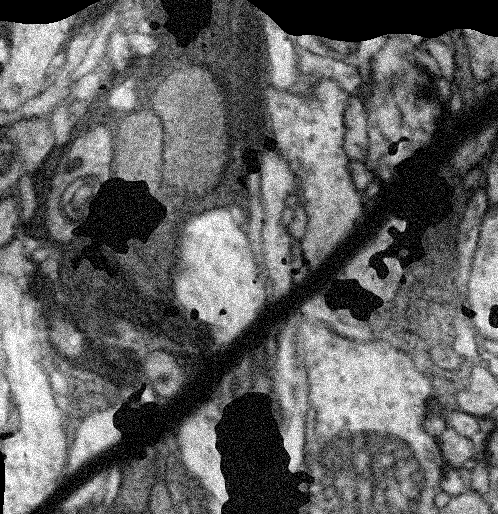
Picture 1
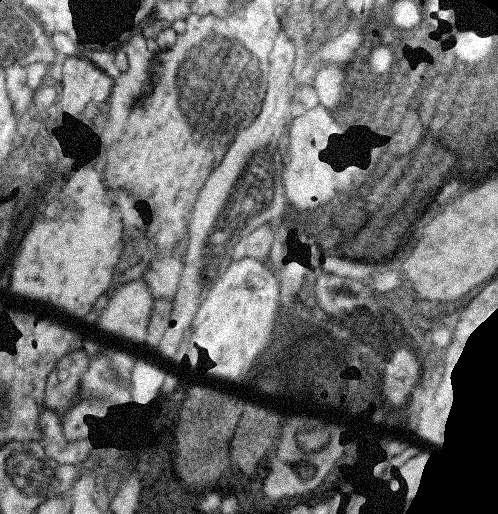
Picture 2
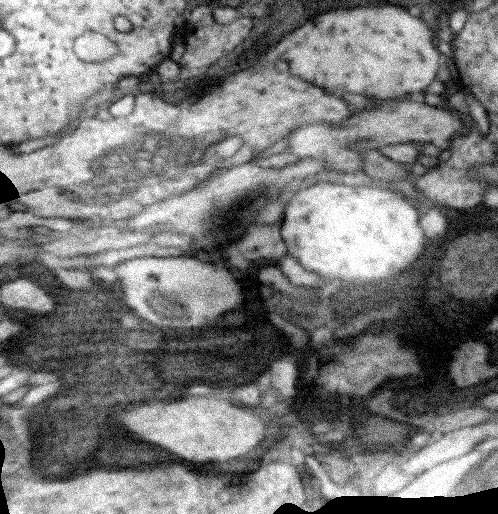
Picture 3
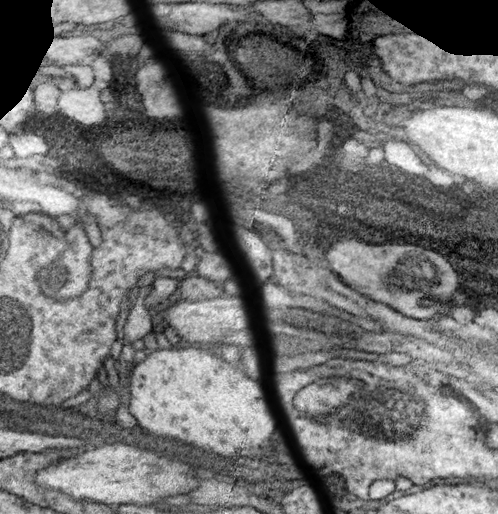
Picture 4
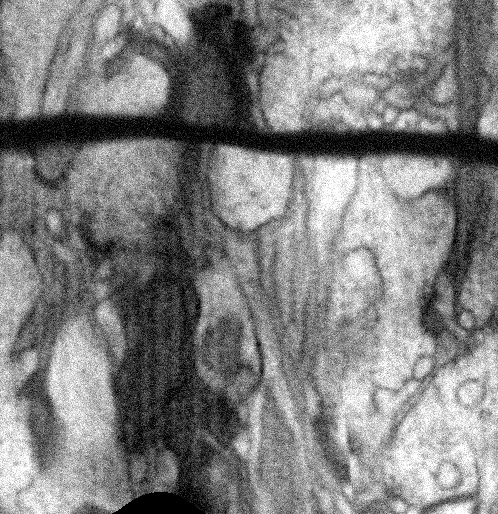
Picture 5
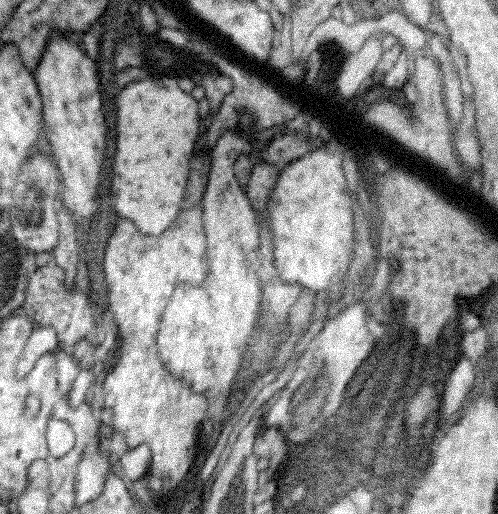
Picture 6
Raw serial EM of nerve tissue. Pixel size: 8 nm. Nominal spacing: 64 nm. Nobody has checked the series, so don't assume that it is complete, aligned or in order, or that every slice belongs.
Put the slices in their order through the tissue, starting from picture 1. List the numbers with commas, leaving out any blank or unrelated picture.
1, 2, 3, 4, 5, 6

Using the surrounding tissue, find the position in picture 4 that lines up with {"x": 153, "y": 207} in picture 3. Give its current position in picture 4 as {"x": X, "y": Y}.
{"x": 370, "y": 361}

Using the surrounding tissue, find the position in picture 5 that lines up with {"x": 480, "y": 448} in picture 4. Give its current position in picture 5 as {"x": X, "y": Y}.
{"x": 358, "y": 448}

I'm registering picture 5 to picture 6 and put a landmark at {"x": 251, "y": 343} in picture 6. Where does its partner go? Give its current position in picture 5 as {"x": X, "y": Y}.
{"x": 299, "y": 275}

